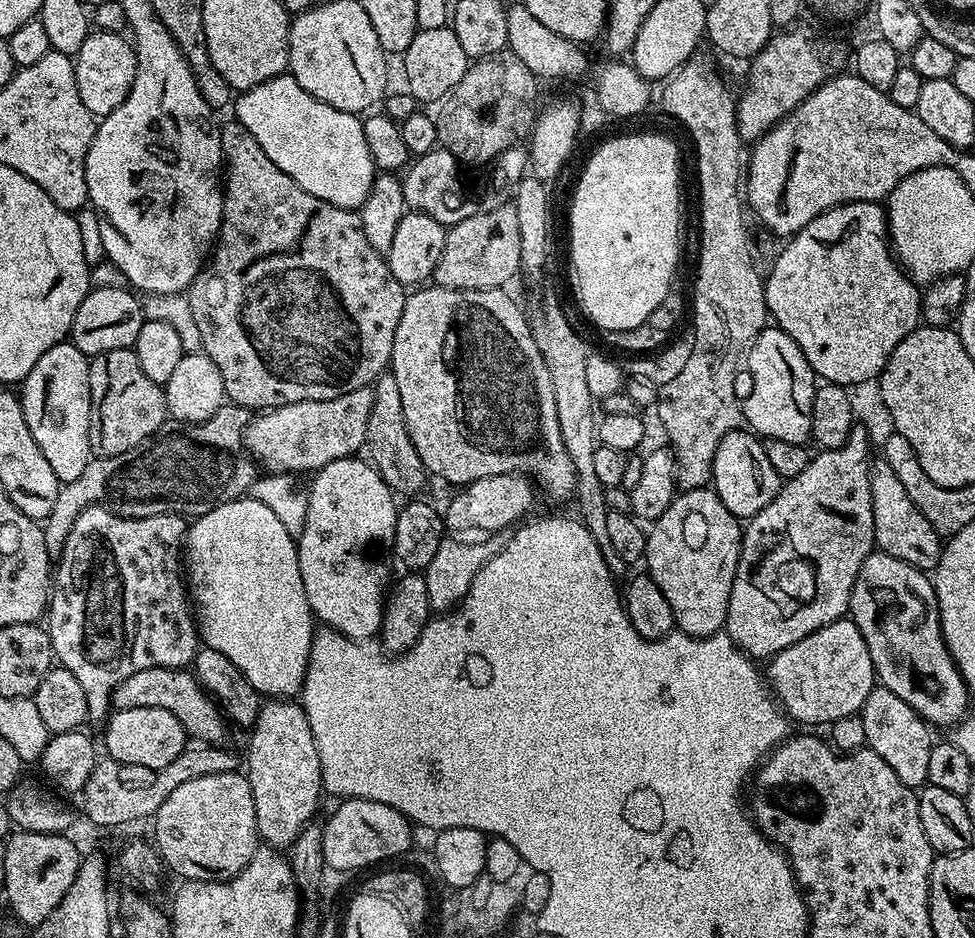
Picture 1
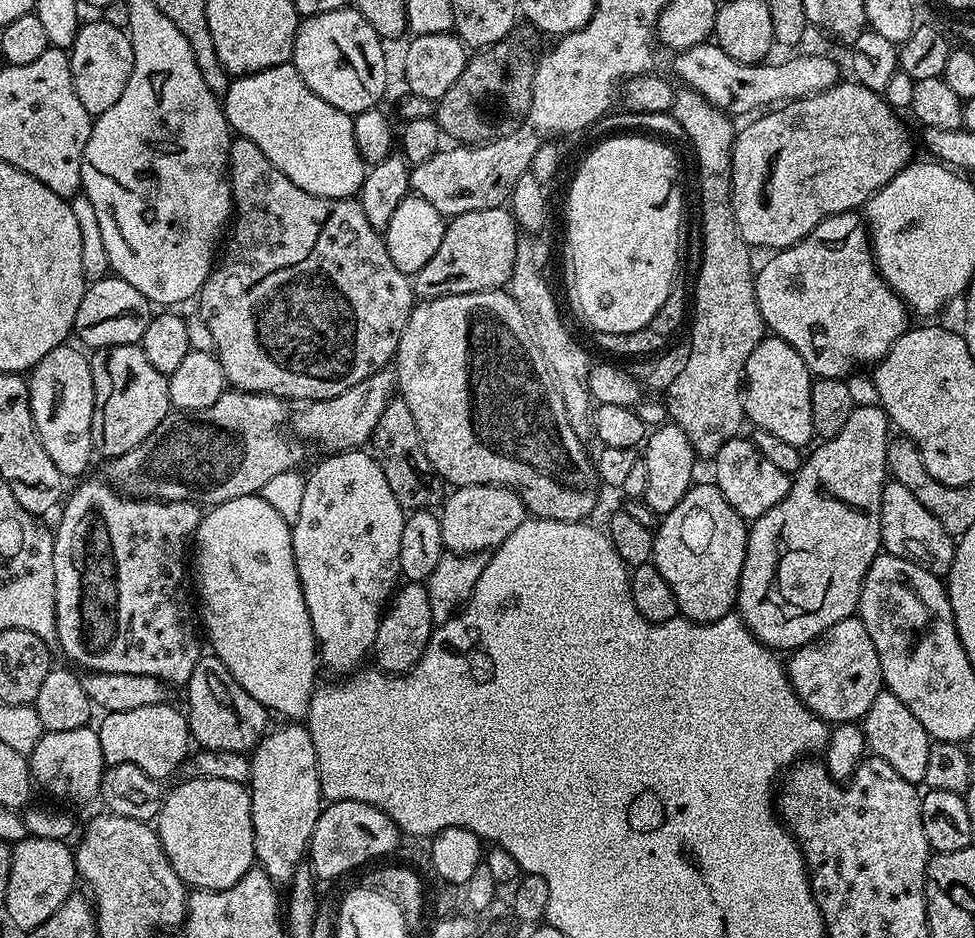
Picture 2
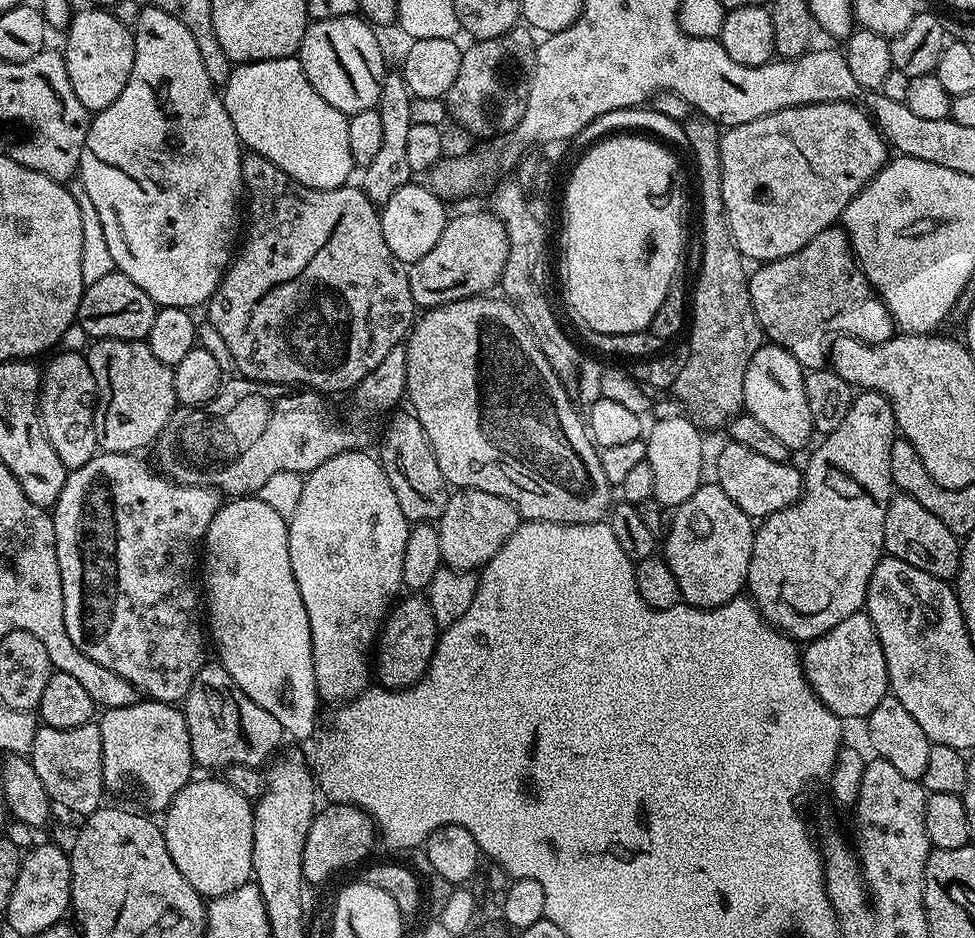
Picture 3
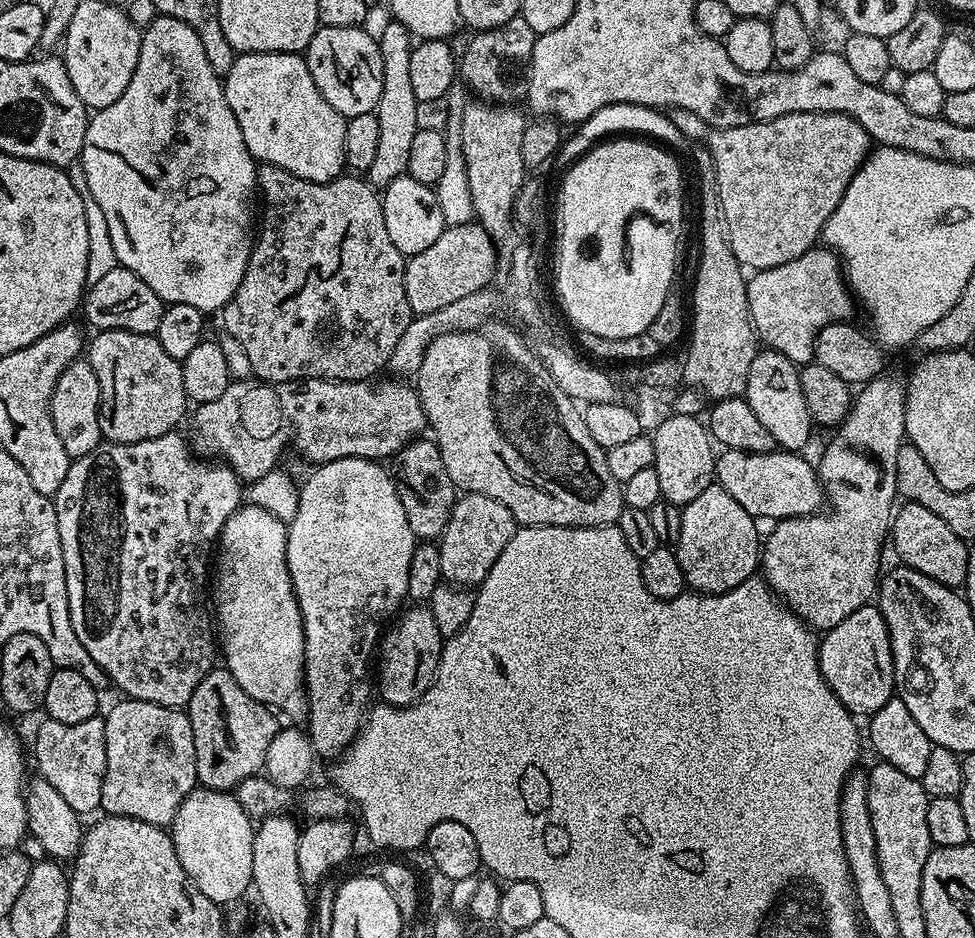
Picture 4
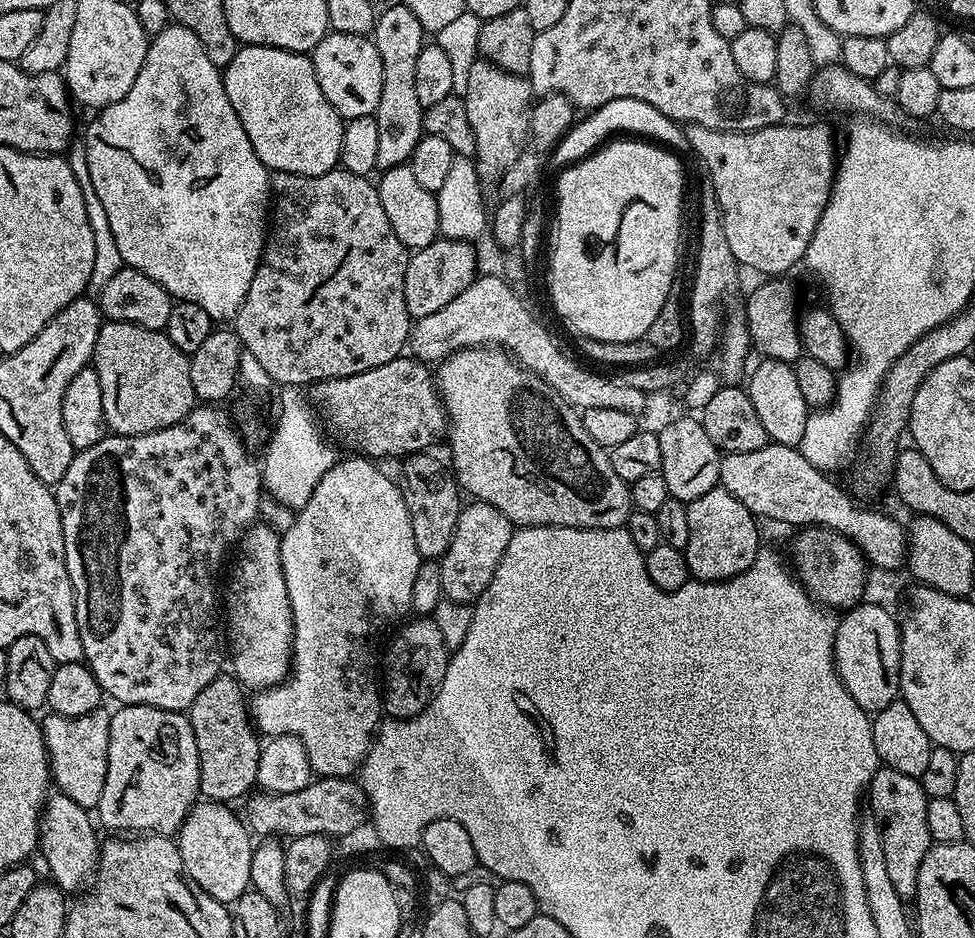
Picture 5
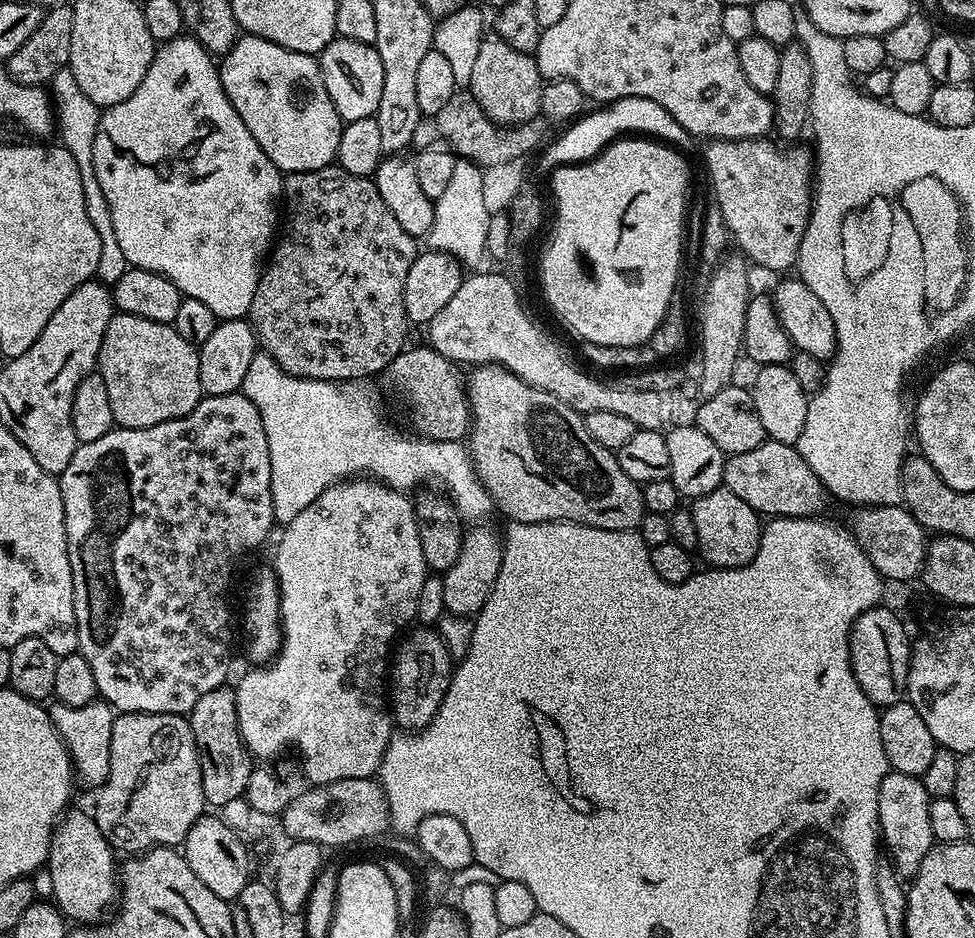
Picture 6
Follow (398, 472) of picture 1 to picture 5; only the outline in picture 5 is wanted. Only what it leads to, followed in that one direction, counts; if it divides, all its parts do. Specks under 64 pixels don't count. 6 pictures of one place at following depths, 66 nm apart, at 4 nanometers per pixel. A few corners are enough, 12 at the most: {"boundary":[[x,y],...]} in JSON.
{"boundary":[[432,454],[403,461],[402,491],[421,561],[439,561],[462,489]]}

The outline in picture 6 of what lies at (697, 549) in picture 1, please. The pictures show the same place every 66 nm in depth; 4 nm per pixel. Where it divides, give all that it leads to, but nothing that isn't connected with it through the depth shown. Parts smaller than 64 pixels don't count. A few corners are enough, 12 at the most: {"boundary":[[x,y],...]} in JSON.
{"boundary":[[729,488],[695,497],[698,556],[741,568],[761,517]]}

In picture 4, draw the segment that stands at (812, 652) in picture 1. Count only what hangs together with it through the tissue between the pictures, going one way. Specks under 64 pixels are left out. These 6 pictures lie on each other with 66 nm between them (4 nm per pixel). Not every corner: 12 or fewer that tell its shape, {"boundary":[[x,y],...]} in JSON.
{"boundary":[[875,603],[819,637],[822,678],[853,717],[896,692]]}

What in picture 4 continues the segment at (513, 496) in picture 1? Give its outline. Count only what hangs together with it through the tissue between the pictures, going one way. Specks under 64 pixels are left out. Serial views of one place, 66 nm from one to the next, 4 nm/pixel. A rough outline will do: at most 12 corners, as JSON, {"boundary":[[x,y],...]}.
{"boundary":[[461,495],[438,537],[443,579],[479,586],[514,514],[502,502]]}

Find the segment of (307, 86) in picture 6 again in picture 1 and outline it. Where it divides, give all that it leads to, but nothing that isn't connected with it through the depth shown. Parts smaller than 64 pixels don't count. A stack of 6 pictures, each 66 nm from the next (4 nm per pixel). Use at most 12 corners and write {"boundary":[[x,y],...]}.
{"boundary":[[290,74],[235,123],[314,198],[356,210],[378,169],[364,122]]}

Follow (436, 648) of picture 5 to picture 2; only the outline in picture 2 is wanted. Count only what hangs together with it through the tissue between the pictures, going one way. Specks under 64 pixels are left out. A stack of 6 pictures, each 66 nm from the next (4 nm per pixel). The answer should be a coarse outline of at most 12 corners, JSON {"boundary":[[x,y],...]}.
{"boundary":[[401,583],[372,643],[375,667],[409,672],[433,627],[427,587]]}

